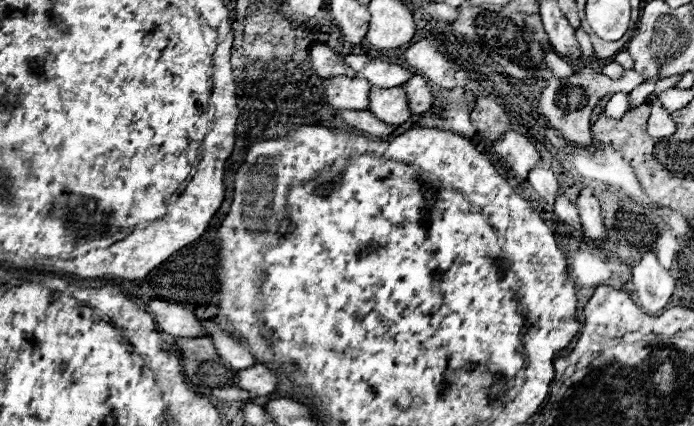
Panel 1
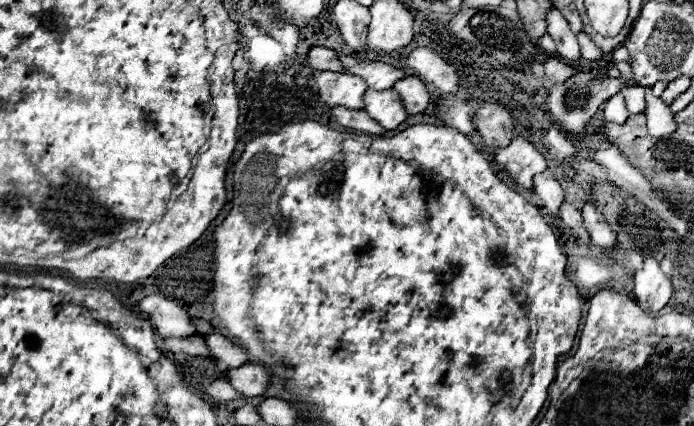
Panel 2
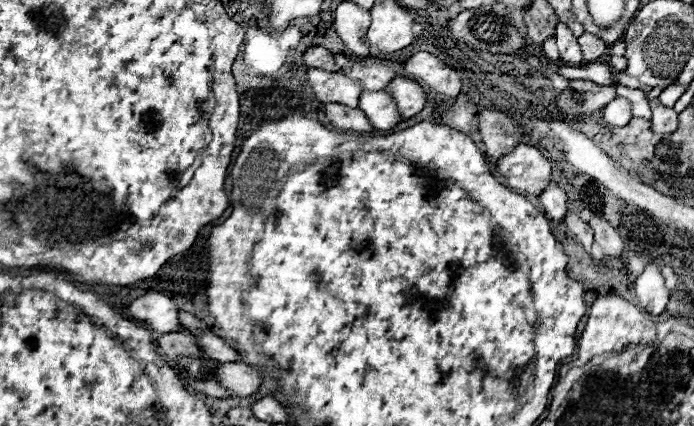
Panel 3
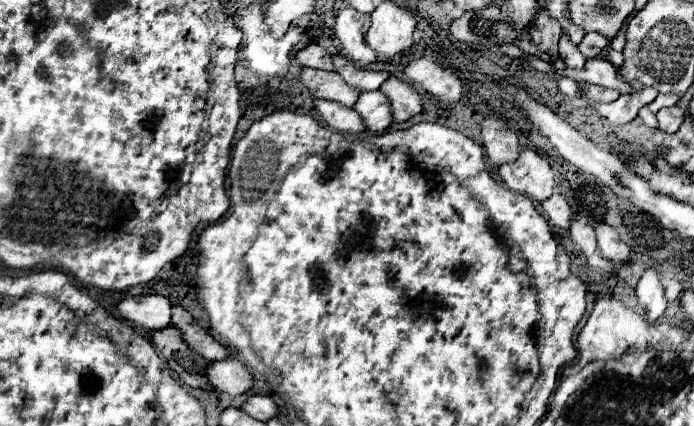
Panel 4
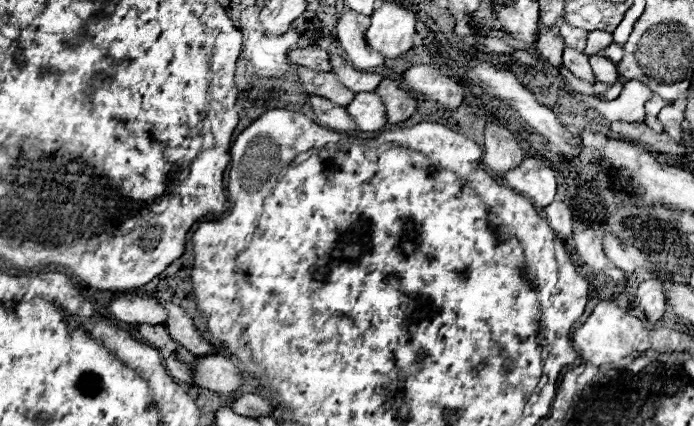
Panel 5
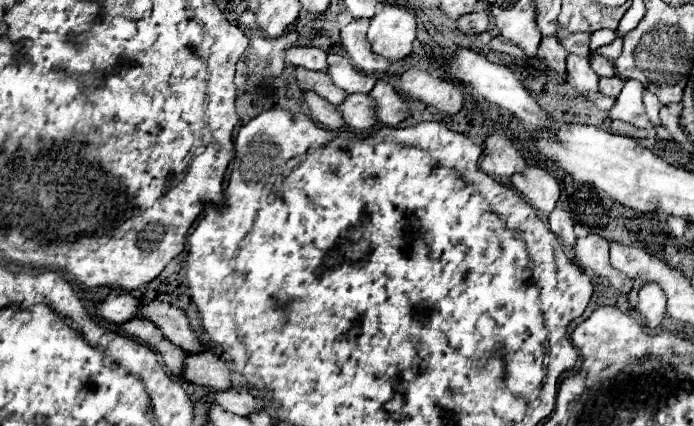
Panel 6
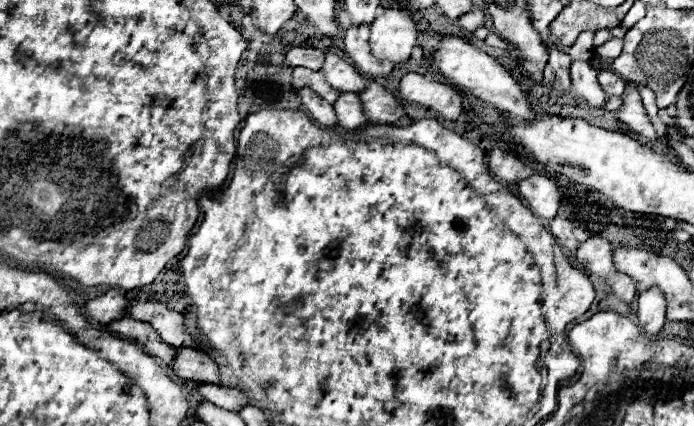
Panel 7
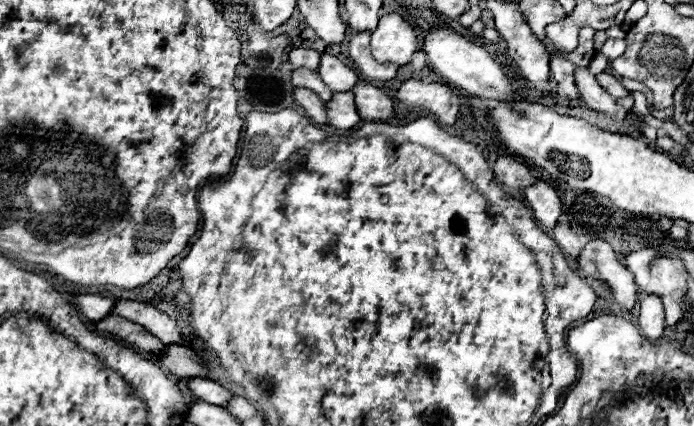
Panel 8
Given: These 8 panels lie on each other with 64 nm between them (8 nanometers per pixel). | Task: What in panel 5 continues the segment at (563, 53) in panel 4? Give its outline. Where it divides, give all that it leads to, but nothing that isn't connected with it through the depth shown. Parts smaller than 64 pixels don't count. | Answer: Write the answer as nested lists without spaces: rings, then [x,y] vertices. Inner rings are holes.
[[[566,48],[564,50],[564,66],[578,78],[578,80],[584,80],[588,84],[594,84],[594,72],[588,64],[588,56],[586,54],[580,54],[572,48]]]

